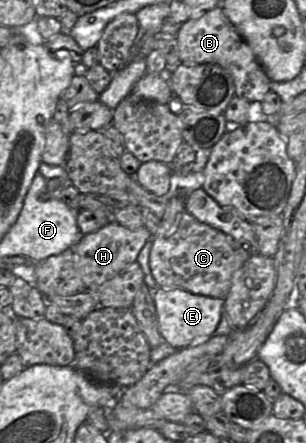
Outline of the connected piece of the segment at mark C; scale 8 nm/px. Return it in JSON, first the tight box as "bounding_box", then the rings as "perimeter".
{"bounding_box":[149,196,256,298],"perimeter":[[[178,196],[169,198],[165,213],[160,219],[157,234],[152,237],[149,264],[153,277],[159,287],[183,288],[193,294],[223,298],[227,296],[233,274],[243,266],[246,260],[256,253],[249,252],[239,242],[225,233],[198,221],[186,209],[183,199]]]}

